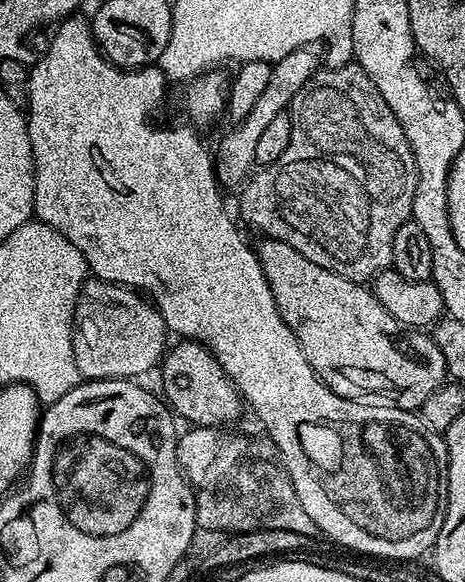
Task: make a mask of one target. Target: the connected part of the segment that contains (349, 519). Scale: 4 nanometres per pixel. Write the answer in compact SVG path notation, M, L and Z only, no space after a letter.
M82 16L67 17L57 23L56 29L58 31L51 36L46 55L32 66L28 83L30 110L28 106L26 127L30 133L30 143L34 153L33 217L39 222L56 228L68 241L76 244L93 277L101 278L103 282L116 282L119 286L129 286L149 296L162 313L167 331L171 335L179 334L177 336L179 339L201 342L212 351L218 363L224 368L224 372L233 380L245 405L249 409L251 406L255 416L266 425L265 433L274 442L275 448L281 455L281 461L286 466L288 476L296 488L296 496L300 496L300 504L304 504L304 512L312 516L319 531L329 541L355 551L359 555L377 560L395 560L394 558L416 560L412 558L420 557L425 550L427 553L433 547L436 536L440 536L440 528L444 524L448 504L448 452L445 437L428 428L428 424L424 424L424 420L413 410L401 410L393 404L371 404L366 400L342 398L328 389L325 382L318 377L318 373L308 364L292 328L288 328L288 324L280 316L276 308L276 300L272 296L272 288L264 276L255 247L246 243L245 236L238 231L239 223L237 221L234 223L230 219L230 214L222 203L221 192L223 191L216 177L216 162L211 151L209 154L205 144L198 139L197 132L189 130L186 126L153 126L150 123L154 109L161 104L162 97L166 94L168 79L165 72L156 64L141 68L123 68L106 61L102 51L98 49L98 43L94 41L91 23Z

